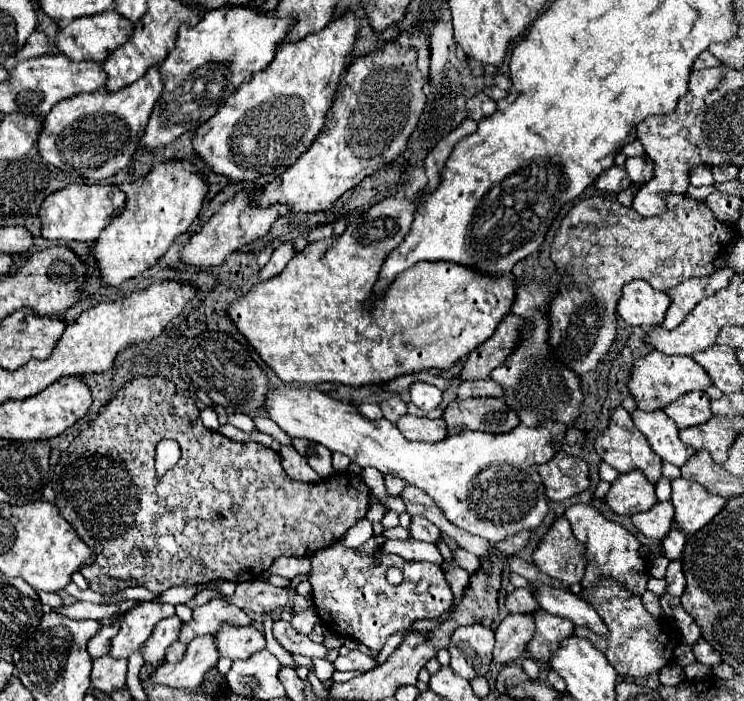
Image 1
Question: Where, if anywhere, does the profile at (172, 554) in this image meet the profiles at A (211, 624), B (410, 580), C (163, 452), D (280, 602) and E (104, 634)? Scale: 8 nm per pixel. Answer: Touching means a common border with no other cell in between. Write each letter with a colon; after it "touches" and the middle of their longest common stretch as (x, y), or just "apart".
A: apart
B: touches (323, 548)
C: touches (155, 456)
D: touches (248, 580)
E: apart

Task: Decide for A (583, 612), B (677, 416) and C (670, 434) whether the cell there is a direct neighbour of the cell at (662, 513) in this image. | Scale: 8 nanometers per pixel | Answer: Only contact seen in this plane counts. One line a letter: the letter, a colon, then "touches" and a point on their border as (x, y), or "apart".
A: apart
B: apart
C: apart

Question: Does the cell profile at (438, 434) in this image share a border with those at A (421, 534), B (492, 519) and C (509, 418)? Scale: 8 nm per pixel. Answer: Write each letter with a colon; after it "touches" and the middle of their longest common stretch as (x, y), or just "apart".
A: apart
B: touches (416, 441)
C: touches (445, 426)

